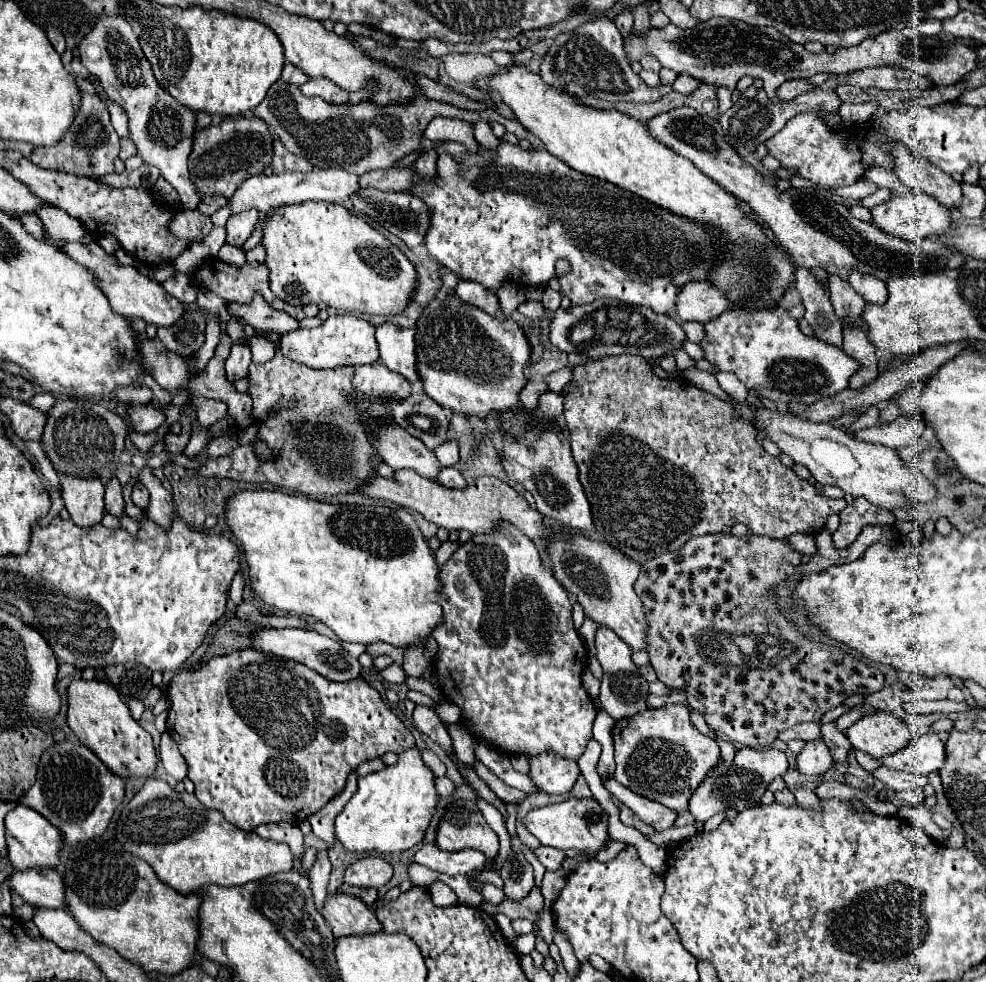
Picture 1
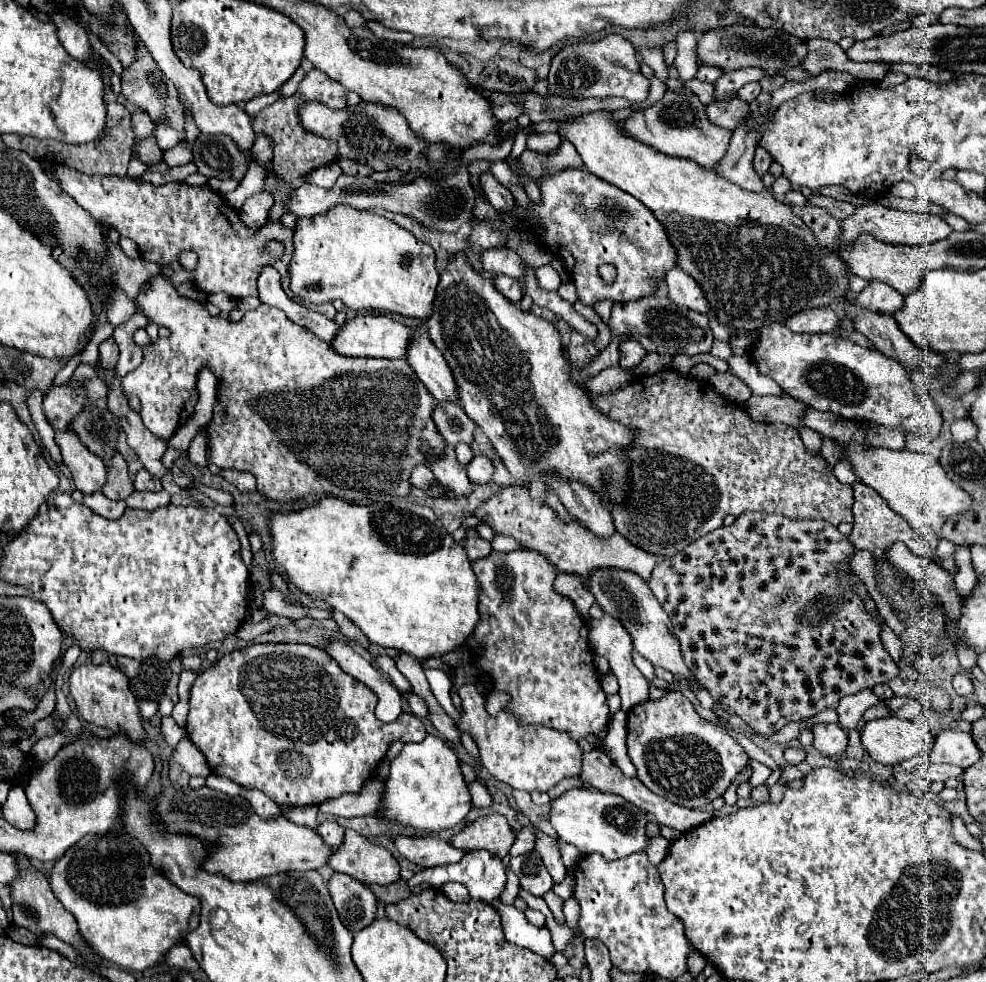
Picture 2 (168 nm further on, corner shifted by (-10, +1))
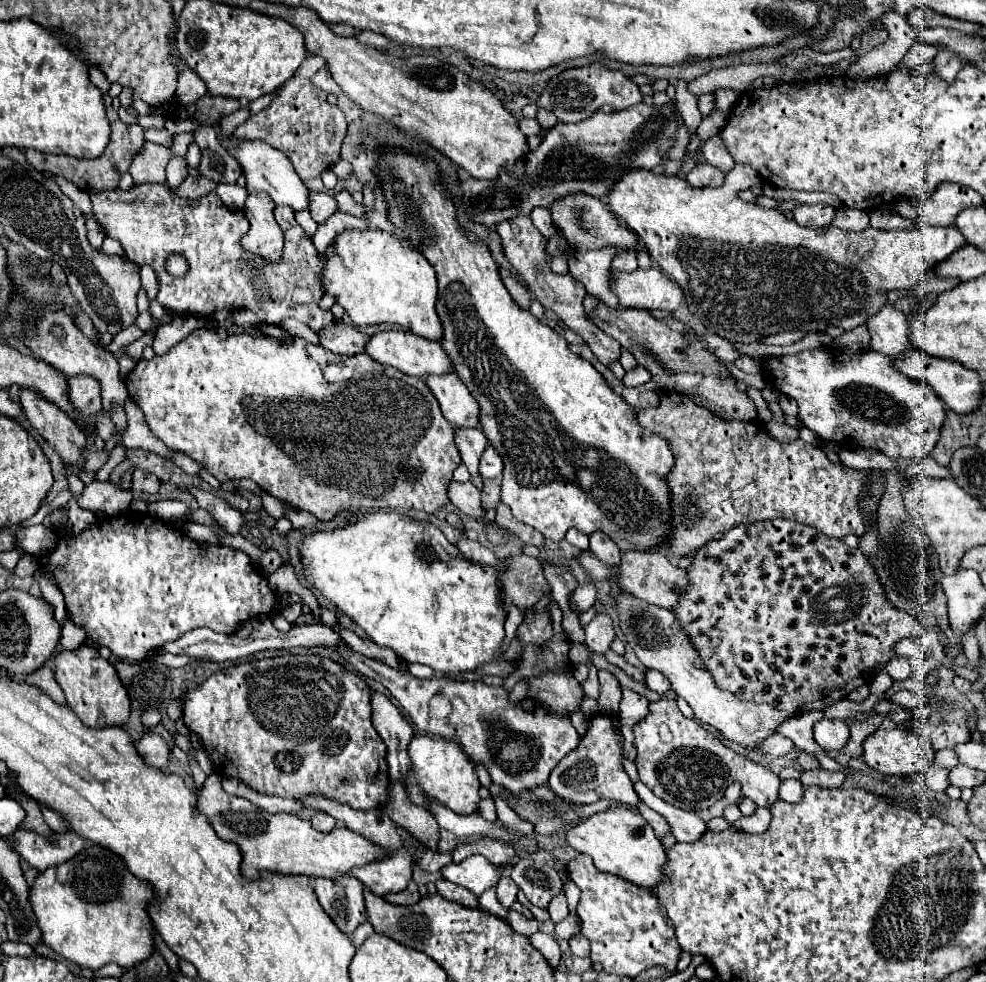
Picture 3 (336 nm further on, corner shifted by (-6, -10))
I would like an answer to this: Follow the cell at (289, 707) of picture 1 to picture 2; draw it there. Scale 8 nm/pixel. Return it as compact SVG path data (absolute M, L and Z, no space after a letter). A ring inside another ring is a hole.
M264 643L264 645L250 645L246 649L236 649L228 655L224 655L218 663L214 663L212 667L208 667L206 671L202 671L196 679L196 683L190 689L190 713L188 713L188 737L192 739L192 743L204 753L210 769L216 775L224 775L230 777L232 781L236 781L242 787L250 787L250 789L260 789L264 791L274 803L282 805L282 803L294 803L294 805L312 805L312 803L322 803L326 799L336 799L344 793L358 793L364 783L376 775L376 769L380 765L380 761L386 757L386 751L390 747L392 741L404 741L404 743L418 743L426 737L426 727L424 723L410 715L410 713L402 713L394 723L382 723L376 719L374 715L374 707L378 703L378 697L360 681L356 681L352 675L344 673L338 663L334 663L334 659L330 659L330 655L324 649L312 647L312 645L296 645L296 643Z

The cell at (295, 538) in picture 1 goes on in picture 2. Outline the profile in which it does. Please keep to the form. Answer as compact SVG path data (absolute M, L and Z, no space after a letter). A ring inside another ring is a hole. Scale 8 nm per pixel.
M324 497L318 505L306 507L302 511L294 513L282 513L274 515L270 519L270 533L272 533L272 545L274 545L274 561L284 569L286 579L294 583L304 595L310 599L320 599L326 601L330 607L338 609L344 613L370 641L382 645L382 647L392 647L404 653L410 653L416 659L428 659L428 657L442 657L460 645L474 633L474 627L478 623L478 595L480 595L480 583L472 571L472 561L468 559L464 547L452 539L452 535L444 529L442 521L434 515L430 507L406 501L406 499L396 499L394 503L384 503L384 505L352 505L346 503L338 497Z

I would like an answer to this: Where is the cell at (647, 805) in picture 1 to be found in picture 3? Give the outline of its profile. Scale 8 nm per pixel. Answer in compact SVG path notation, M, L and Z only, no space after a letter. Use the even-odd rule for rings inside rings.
M594 716L590 720L588 732L582 736L578 750L570 752L562 762L552 770L548 786L550 790L564 802L574 804L594 804L598 800L616 800L620 804L626 804L630 808L638 808L638 794L634 792L632 780L626 776L622 768L622 734L614 730L610 716Z

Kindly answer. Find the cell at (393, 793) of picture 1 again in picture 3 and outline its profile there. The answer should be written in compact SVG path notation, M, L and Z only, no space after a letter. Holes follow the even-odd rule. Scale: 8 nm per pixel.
M418 734L408 746L408 756L410 756L412 768L406 774L404 788L410 802L426 810L428 800L436 800L460 816L468 816L476 812L480 802L480 796L478 796L480 784L474 774L474 764L466 758L466 754L462 754L462 748L456 742L434 738L428 734Z

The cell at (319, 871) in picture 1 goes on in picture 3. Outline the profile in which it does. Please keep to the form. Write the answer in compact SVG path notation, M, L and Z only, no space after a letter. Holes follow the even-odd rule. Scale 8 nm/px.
M324 812L314 814L310 822L312 822L312 828L314 828L314 830L324 832L324 834L328 834L328 832L332 832L332 830L336 828L336 820L334 820L330 814L324 814Z

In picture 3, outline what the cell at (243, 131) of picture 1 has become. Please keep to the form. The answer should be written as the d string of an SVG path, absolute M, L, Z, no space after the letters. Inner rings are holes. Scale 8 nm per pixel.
M200 126L194 134L194 140L202 150L202 160L198 164L200 176L220 184L236 184L238 176L242 174L240 164L220 146L214 128Z

